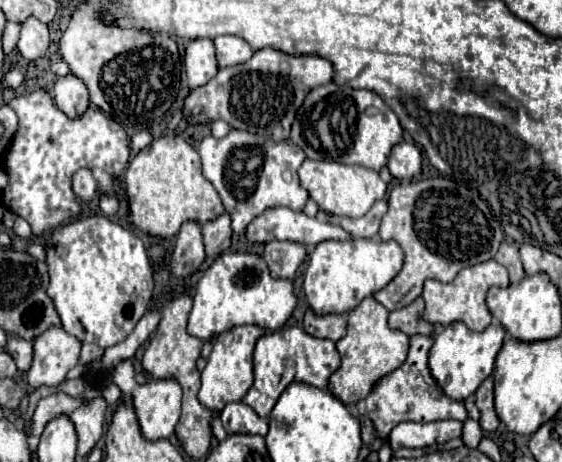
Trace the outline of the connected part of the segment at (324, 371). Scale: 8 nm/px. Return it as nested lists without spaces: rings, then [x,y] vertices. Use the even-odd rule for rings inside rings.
[[[297,326],[263,334],[257,340],[255,352],[253,352],[255,384],[243,398],[243,404],[249,404],[257,412],[257,416],[267,418],[277,398],[291,382],[305,382],[315,388],[327,388],[329,376],[339,368],[339,362],[341,358],[335,350],[335,342],[327,338],[315,338]]]

